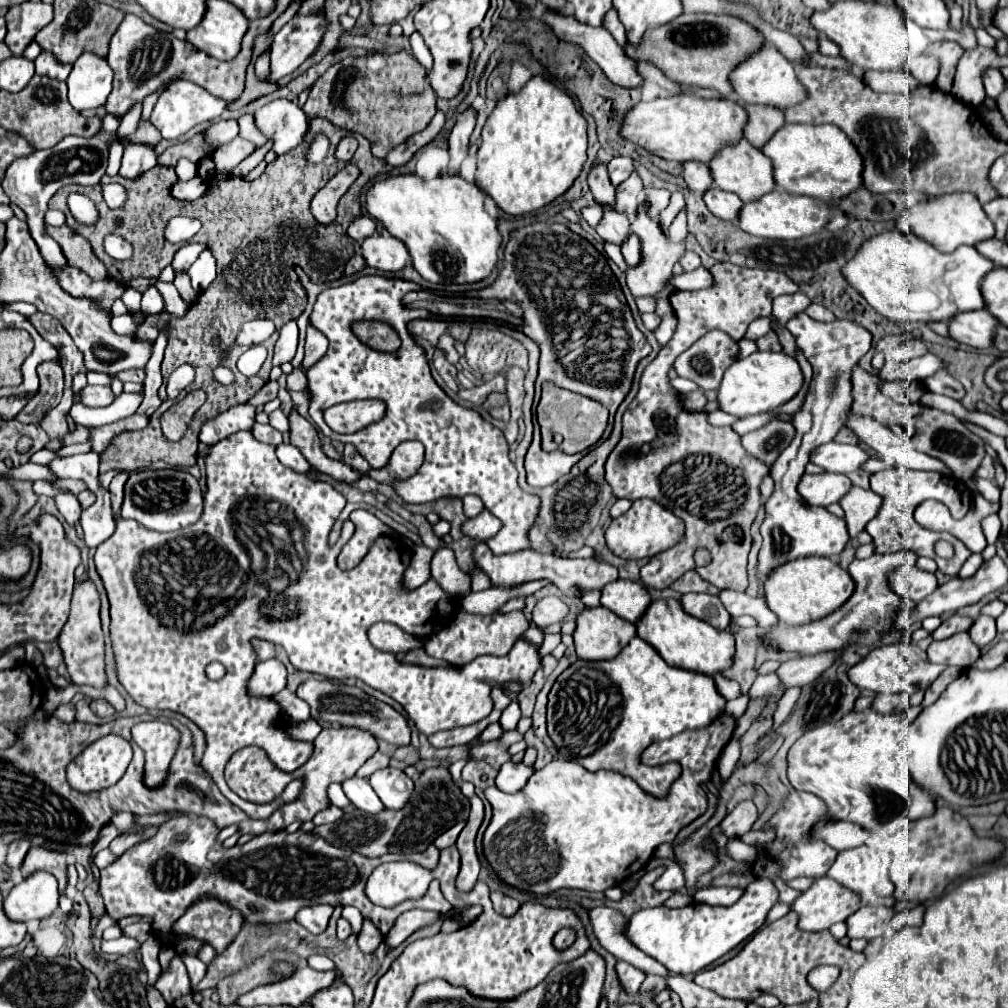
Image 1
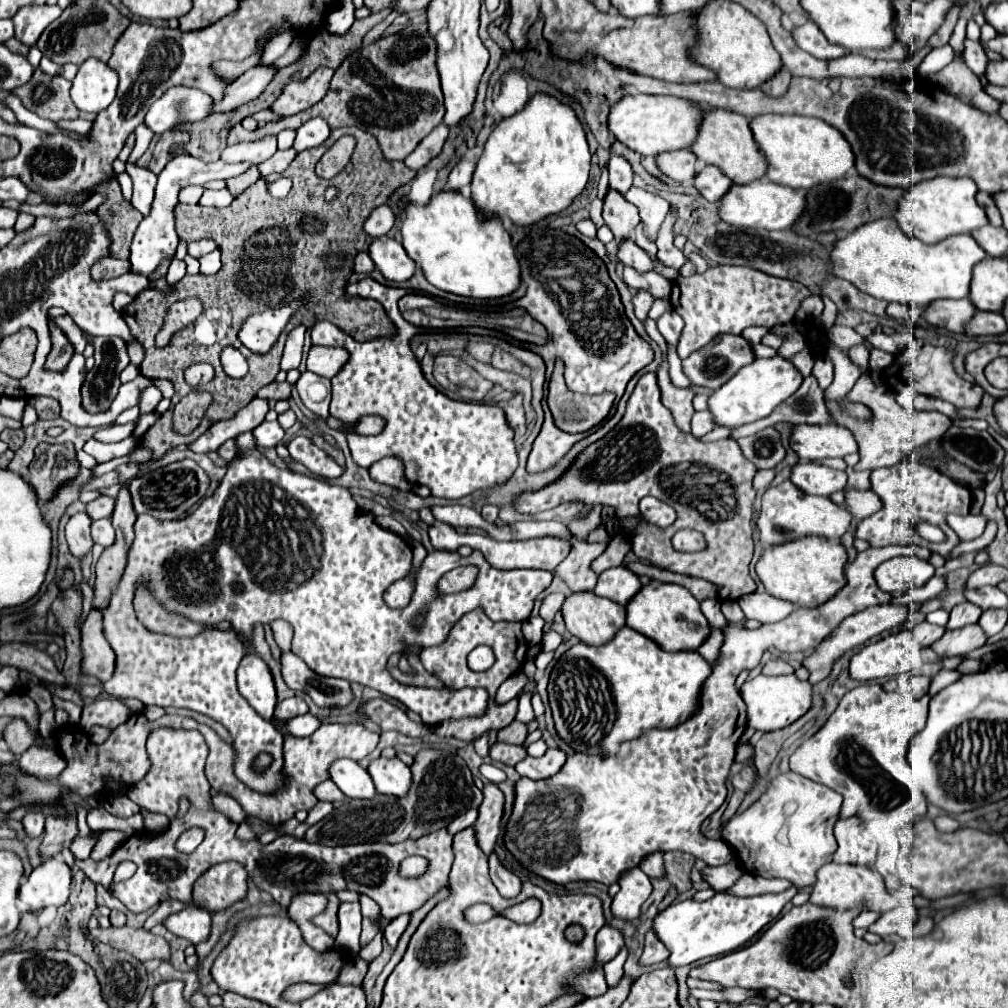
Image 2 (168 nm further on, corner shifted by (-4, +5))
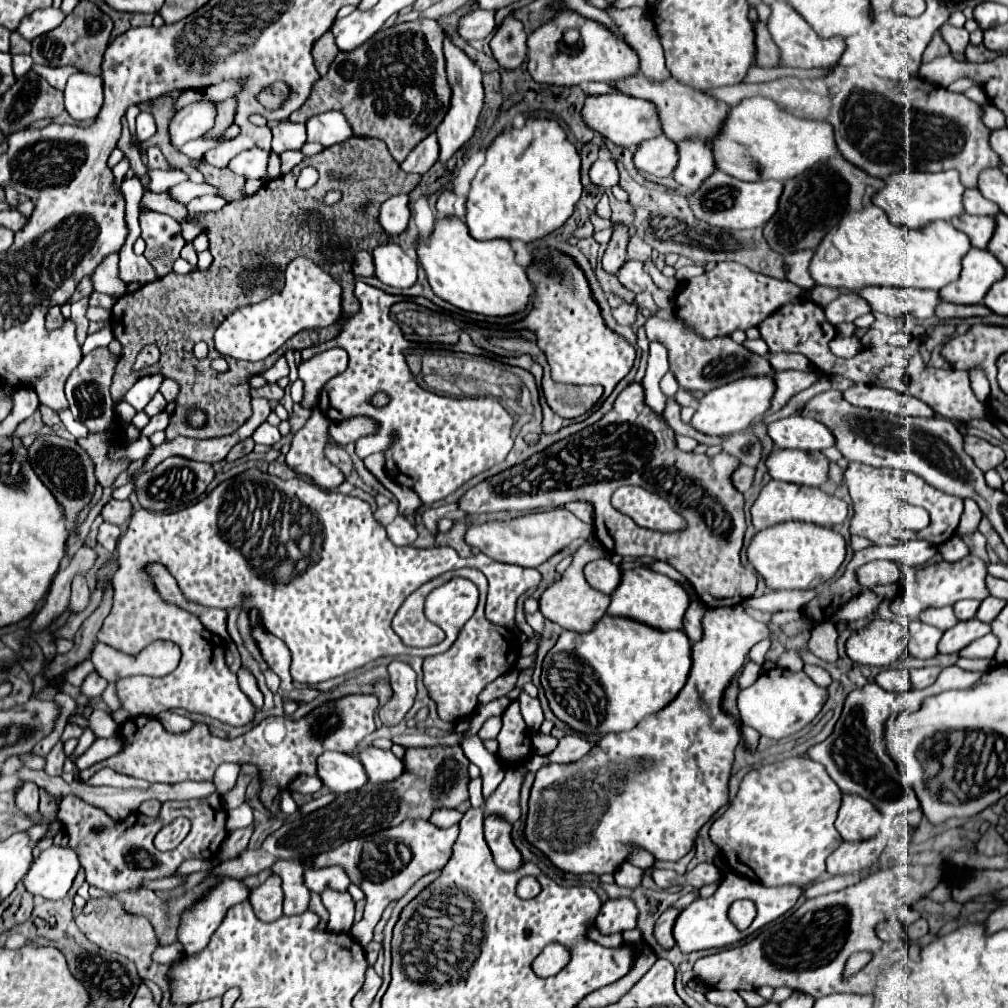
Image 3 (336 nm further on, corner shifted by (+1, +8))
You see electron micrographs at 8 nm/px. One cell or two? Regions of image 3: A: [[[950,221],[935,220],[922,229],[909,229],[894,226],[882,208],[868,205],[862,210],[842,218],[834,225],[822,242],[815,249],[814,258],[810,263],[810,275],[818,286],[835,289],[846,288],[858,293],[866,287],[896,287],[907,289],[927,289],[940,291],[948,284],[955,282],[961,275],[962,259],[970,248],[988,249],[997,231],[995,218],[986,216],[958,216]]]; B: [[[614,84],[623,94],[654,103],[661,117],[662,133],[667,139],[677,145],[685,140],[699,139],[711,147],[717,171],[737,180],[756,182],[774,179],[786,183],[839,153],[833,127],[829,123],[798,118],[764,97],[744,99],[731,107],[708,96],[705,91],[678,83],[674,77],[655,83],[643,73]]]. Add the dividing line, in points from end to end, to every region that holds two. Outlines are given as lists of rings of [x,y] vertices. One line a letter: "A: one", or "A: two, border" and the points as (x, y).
A: two, border (952, 225), (960, 229), (967, 236), (973, 247)
B: two, border (731, 107), (723, 123), (722, 130), (710, 143), (711, 146)

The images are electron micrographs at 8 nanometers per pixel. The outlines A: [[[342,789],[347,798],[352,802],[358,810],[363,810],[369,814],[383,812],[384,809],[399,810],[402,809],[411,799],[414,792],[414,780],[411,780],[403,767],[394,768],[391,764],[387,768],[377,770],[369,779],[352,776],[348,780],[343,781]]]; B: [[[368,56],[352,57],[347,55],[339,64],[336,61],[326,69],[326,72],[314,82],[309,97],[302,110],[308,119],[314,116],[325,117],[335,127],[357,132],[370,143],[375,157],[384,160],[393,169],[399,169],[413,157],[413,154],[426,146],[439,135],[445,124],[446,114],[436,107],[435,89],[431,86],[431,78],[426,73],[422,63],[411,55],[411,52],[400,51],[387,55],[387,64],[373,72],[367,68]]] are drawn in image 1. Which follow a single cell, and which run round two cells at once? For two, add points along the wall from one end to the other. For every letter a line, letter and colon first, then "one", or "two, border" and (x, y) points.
A: two, border (369, 779), (368, 782), (372, 789), (386, 808)
B: two, border (438, 109), (421, 130), (409, 135), (401, 143), (394, 146), (384, 156), (384, 159)

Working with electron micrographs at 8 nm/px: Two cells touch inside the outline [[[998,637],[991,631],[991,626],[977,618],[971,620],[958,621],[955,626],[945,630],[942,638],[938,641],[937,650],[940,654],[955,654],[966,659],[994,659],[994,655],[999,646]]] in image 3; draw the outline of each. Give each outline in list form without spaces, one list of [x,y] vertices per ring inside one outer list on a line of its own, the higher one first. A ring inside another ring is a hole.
[[[977,618],[971,620],[958,621],[955,626],[945,630],[942,638],[938,641],[937,650],[940,654],[955,654],[962,648],[974,642],[974,640],[989,634],[991,626]]]
[[[992,631],[985,636],[974,640],[968,646],[960,650],[958,656],[966,659],[994,659],[994,655],[999,646],[998,637]]]

